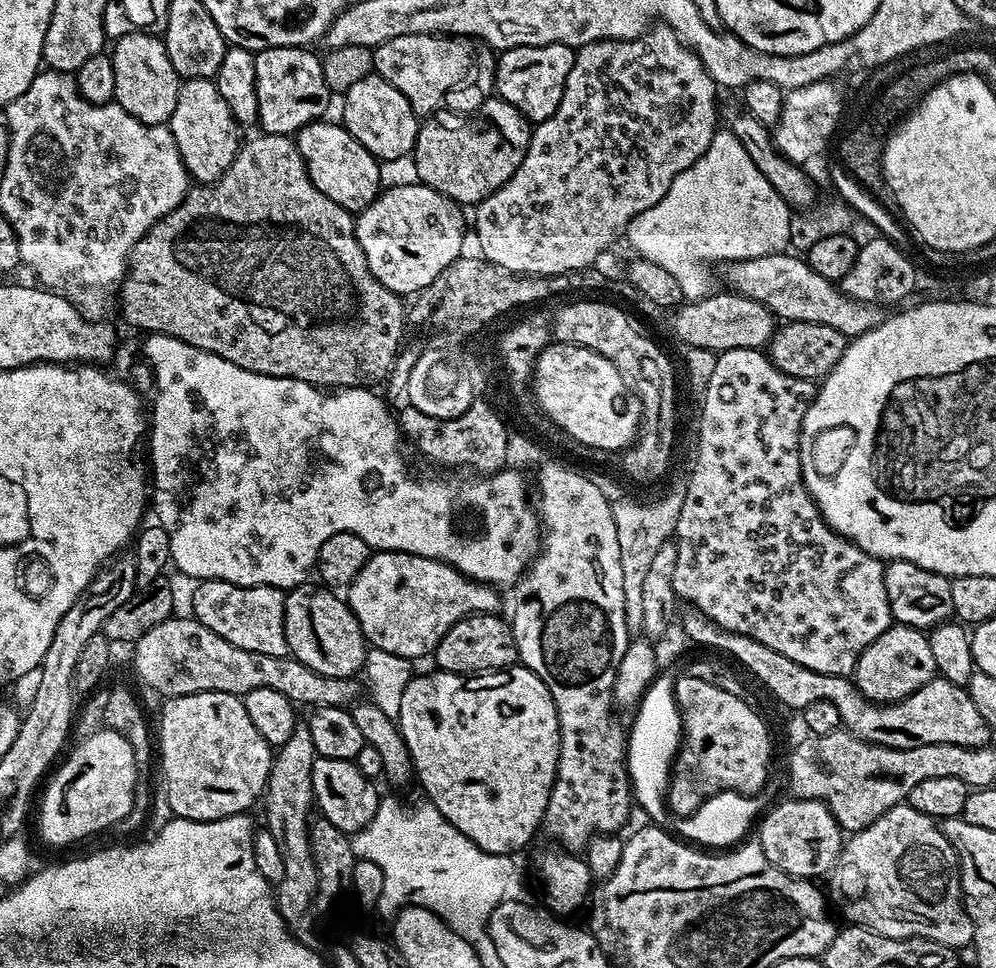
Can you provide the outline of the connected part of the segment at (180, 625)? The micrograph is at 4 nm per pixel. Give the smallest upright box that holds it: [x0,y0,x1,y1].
[131,615,362,709]

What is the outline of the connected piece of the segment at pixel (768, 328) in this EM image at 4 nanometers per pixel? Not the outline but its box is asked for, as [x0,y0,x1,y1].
[672,290,776,354]

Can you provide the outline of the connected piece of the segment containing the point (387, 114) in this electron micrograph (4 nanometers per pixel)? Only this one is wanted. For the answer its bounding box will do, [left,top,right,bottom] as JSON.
[342,75,421,162]

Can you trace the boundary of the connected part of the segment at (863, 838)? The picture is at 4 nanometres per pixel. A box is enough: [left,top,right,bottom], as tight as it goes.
[826,802,974,950]

